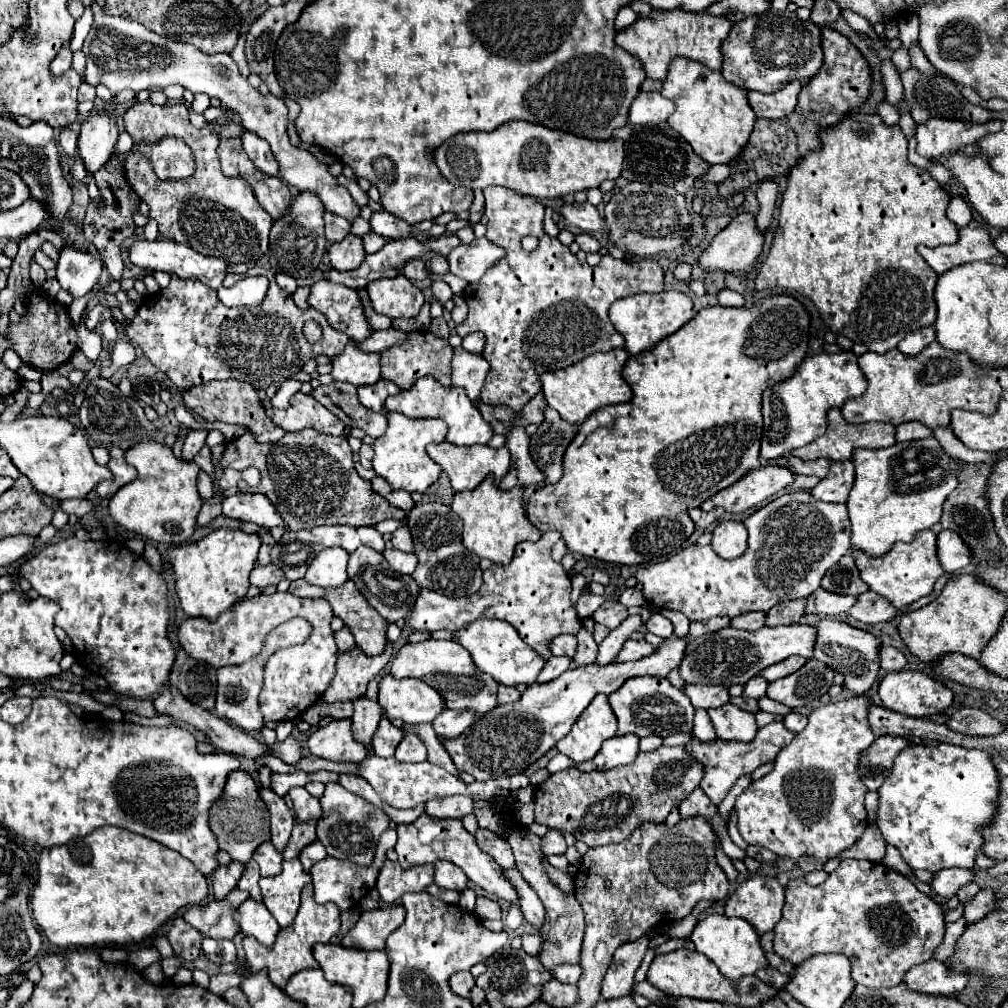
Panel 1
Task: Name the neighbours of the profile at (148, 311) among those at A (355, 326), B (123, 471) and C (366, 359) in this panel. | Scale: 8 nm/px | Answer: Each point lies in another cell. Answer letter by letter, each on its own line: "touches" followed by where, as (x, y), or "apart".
A: touches (328, 322)
B: apart
C: touches (342, 350)

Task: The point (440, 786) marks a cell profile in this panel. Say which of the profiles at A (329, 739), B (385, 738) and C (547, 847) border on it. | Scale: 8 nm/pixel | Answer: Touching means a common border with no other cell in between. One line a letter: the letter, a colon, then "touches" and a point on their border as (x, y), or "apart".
A: touches (336, 761)
B: touches (382, 756)
C: apart

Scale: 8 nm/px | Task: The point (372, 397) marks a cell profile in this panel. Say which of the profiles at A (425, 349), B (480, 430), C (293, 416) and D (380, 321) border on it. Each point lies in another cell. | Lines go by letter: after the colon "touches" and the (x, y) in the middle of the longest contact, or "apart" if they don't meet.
A: touches (392, 382)
B: touches (389, 396)
C: apart
D: apart

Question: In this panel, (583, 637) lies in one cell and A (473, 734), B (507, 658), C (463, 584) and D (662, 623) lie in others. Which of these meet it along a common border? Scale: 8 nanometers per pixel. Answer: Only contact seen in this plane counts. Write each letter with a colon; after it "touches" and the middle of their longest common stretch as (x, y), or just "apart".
A: touches (583, 665)
B: apart
C: apart
D: apart

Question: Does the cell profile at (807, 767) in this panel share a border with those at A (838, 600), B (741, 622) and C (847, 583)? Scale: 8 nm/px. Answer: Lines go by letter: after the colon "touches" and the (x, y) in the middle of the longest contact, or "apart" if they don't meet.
A: apart
B: apart
C: apart

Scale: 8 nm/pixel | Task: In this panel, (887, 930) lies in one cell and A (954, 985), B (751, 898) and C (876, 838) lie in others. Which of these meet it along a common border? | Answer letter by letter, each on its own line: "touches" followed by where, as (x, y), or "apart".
A: touches (914, 966)
B: touches (781, 909)
C: touches (861, 859)

